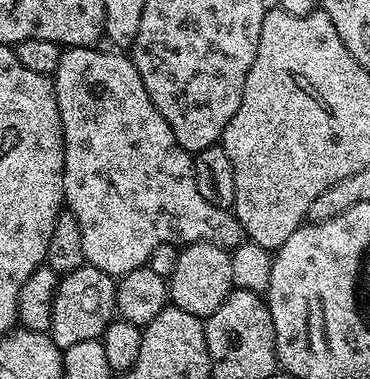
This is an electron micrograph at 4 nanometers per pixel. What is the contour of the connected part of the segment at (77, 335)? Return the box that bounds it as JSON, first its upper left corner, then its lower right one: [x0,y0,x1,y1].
[48,263,117,350]

